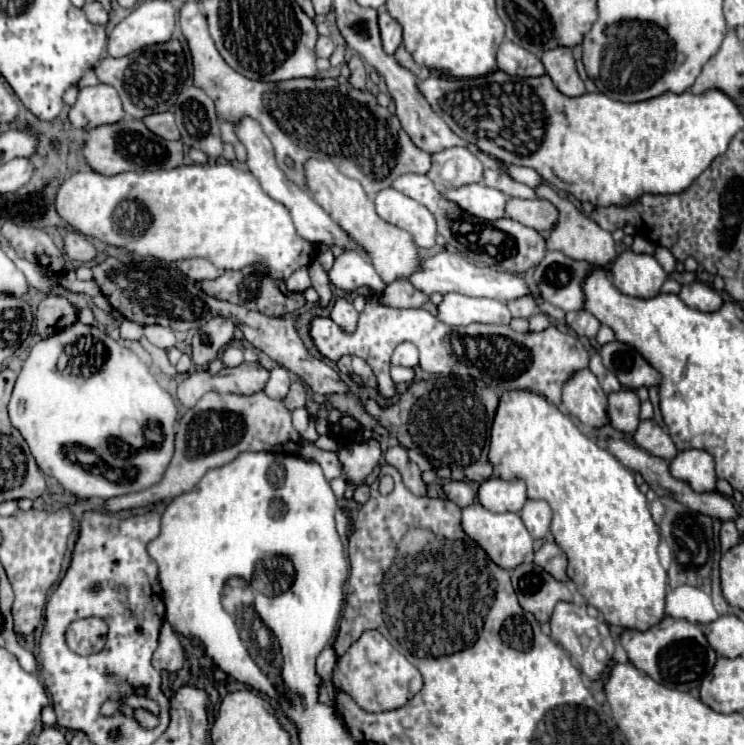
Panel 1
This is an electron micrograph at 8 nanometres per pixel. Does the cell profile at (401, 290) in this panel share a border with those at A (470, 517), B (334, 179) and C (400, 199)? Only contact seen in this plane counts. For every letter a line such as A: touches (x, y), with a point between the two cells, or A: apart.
A: apart
B: touches (397, 279)
C: apart

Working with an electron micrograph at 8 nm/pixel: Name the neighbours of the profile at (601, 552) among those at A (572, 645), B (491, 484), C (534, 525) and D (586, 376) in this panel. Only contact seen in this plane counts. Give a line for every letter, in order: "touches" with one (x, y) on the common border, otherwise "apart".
A: touches (605, 620)
B: touches (515, 478)
C: touches (549, 507)
D: touches (570, 416)

